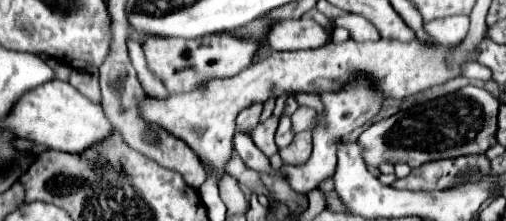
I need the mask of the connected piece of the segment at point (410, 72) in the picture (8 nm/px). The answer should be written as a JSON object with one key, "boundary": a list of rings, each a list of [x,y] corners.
{"boundary":[[[349,39],[339,45],[327,43],[323,47],[305,51],[275,51],[271,57],[253,61],[235,77],[217,77],[187,93],[175,93],[167,97],[145,93],[137,101],[137,111],[147,123],[159,125],[167,133],[183,139],[195,151],[201,163],[215,173],[215,181],[219,183],[225,177],[225,167],[233,155],[235,117],[253,101],[267,101],[269,95],[279,97],[281,93],[321,93],[325,89],[339,89],[353,71],[373,77],[387,97],[405,99],[459,75],[459,65],[449,67],[445,63],[445,57],[451,49],[453,47],[443,47],[439,43],[423,45],[417,39],[411,43],[389,39],[379,39],[375,43],[355,43]]]}

